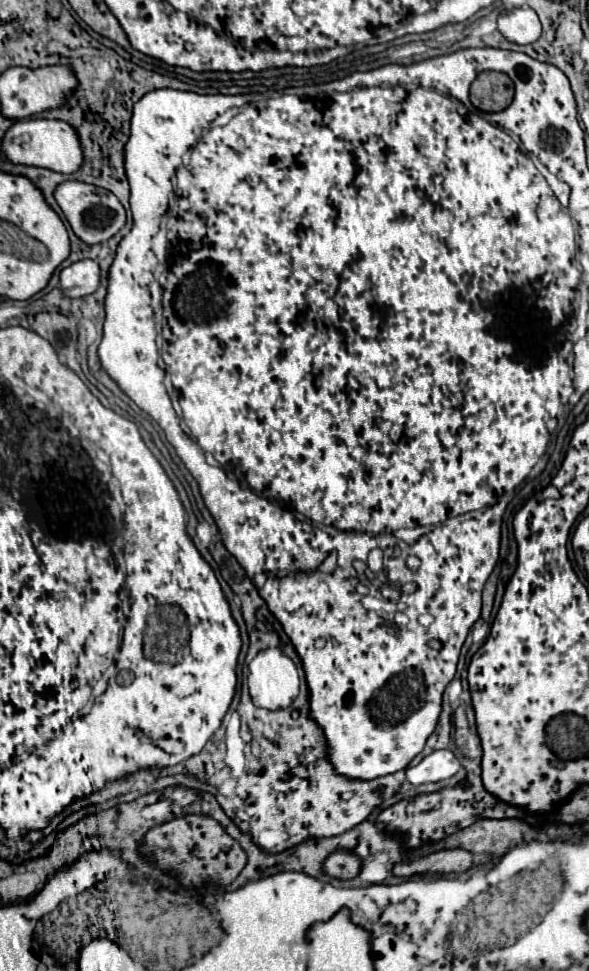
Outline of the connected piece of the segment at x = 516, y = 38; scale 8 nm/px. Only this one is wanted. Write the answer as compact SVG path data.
M514 8L498 16L498 30L516 44L532 44L540 36L540 20L532 8Z

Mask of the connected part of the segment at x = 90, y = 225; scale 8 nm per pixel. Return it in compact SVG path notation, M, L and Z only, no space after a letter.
M64 182L58 186L58 192L54 190L54 198L58 202L58 206L62 208L64 216L68 218L74 234L86 242L86 244L100 244L100 242L108 242L114 234L120 232L120 228L126 224L126 210L120 204L120 200L98 186L86 184L86 182Z

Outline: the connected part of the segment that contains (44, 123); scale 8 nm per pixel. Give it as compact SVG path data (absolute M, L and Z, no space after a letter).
M30 118L24 122L14 122L2 140L2 156L14 164L42 166L60 174L74 174L84 162L84 152L80 148L80 136L64 120Z

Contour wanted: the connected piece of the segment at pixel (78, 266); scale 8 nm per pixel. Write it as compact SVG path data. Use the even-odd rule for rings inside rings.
M80 260L60 272L60 290L68 298L84 298L100 286L100 266L94 260Z

